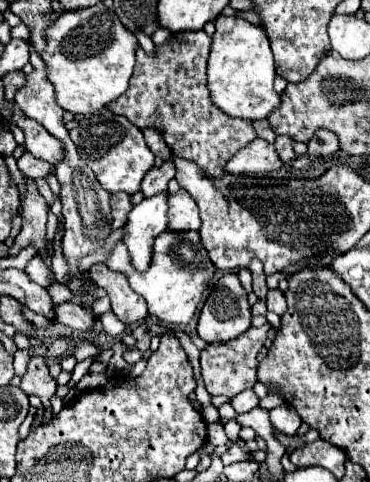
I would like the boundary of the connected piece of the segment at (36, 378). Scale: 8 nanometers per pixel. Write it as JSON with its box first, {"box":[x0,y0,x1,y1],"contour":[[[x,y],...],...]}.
{"box":[20,355,56,424],"contour":[[[32,355],[28,363],[28,371],[22,377],[20,389],[26,395],[38,395],[42,399],[42,405],[46,408],[45,414],[41,417],[42,424],[52,419],[50,397],[56,393],[56,379],[50,377],[46,359],[40,355]]]}

